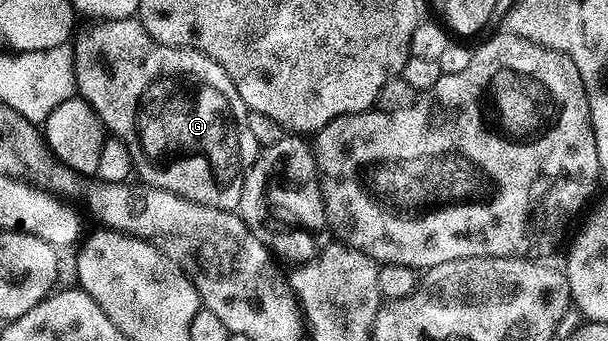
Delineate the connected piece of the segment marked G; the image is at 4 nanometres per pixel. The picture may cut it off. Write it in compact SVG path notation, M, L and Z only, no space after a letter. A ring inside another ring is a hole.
M136 17L106 19L93 22L88 26L92 27L86 28L85 31L77 30L70 43L74 53L76 90L79 98L85 99L91 105L105 128L115 138L123 141L126 149L130 149L135 174L141 175L145 179L143 182L148 187L160 187L164 191L173 191L175 195L181 195L184 199L191 199L193 203L201 203L207 207L217 207L223 211L236 211L240 206L240 198L242 197L244 173L250 169L250 165L256 160L258 148L254 136L251 135L250 129L246 126L248 107L242 101L242 97L238 97L238 89L234 89L234 81L230 81L230 77L226 77L226 69L222 69L222 65L218 65L218 61L214 61L206 53L195 51L192 47L171 47L154 41L154 37L150 37L150 33L146 33L146 29Z

